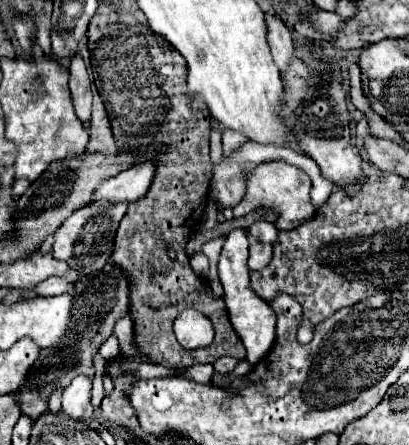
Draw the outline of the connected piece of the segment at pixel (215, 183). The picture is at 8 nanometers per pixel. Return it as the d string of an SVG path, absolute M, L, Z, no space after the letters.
M244 142L230 156L222 156L220 164L214 164L214 170L212 170L214 176L210 180L210 200L214 204L222 204L218 208L234 208L242 200L242 196L246 192L246 172L252 172L260 162L268 162L268 160L282 160L282 162L288 162L292 166L302 168L310 176L310 180L312 180L312 204L316 208L320 208L328 200L332 190L334 190L330 180L320 178L318 166L306 154L300 154L300 152L292 150L292 148L276 148L276 146L260 146L260 144L254 144L254 142Z

